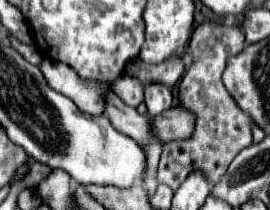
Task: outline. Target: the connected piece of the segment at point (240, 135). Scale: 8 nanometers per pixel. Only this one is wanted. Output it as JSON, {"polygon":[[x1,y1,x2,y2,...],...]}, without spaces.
{"polygon":[[203,22,201,26,197,26,191,34,189,40,189,50,191,50,191,66,187,70,187,74,183,76,181,84,179,84,179,106,189,110,195,116,195,130,191,134,191,138,187,140,173,140,165,144,165,152,161,154,161,162,159,162,159,182,171,186,173,190,179,188,179,184,187,178,189,172,193,170,203,170,207,174,207,178,211,180,211,184,215,184,221,174,227,170,227,166,231,164,231,160,247,146,251,146,253,138,251,138,251,116,247,112,243,112,237,102,231,98,231,94,227,92,227,88,223,86,221,74,227,66,227,58,239,54,245,48,245,34,241,32,239,26,223,26,223,24,215,24,215,22]]}

